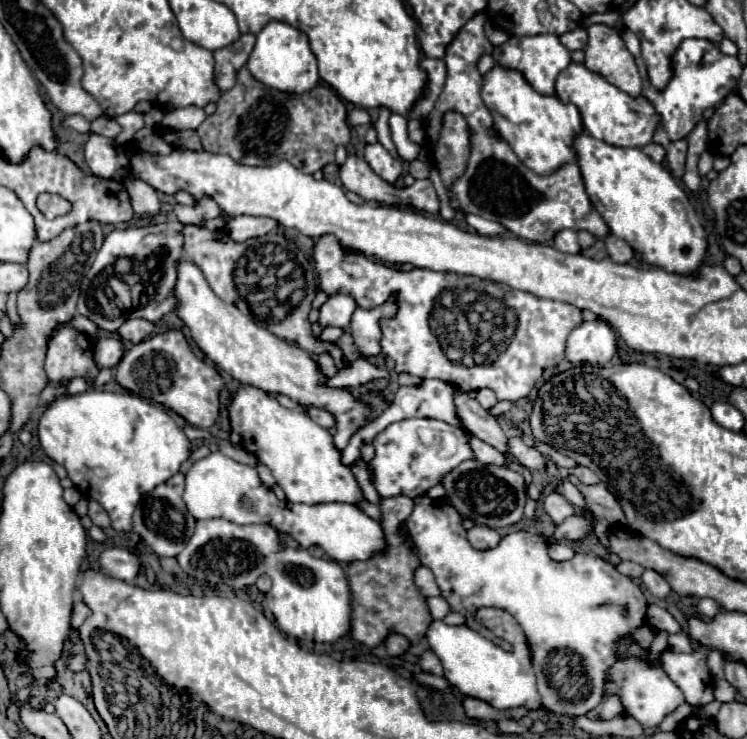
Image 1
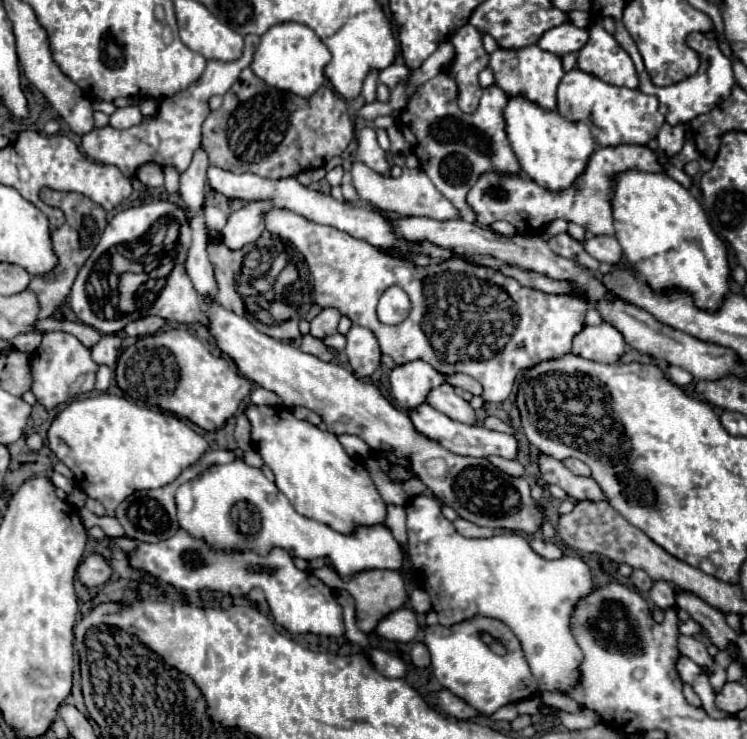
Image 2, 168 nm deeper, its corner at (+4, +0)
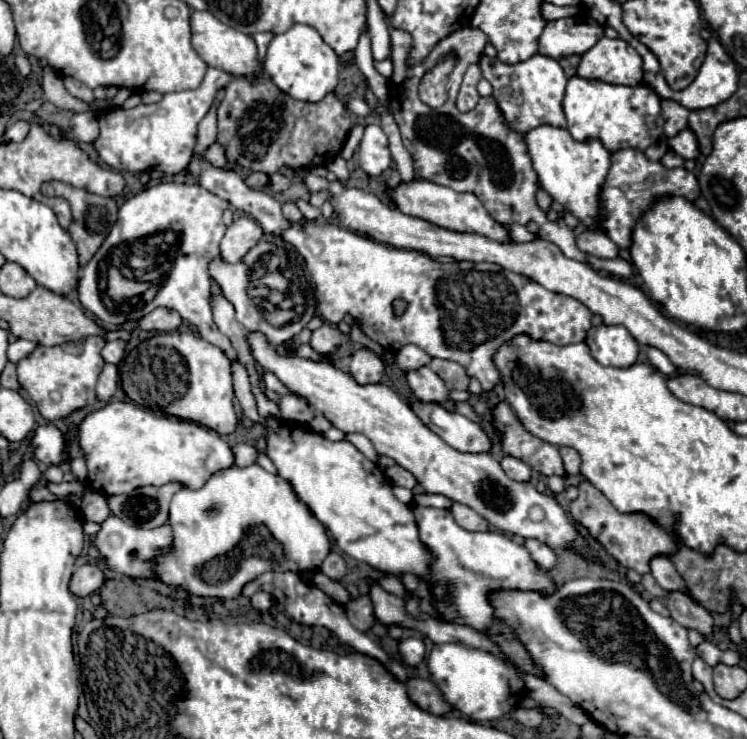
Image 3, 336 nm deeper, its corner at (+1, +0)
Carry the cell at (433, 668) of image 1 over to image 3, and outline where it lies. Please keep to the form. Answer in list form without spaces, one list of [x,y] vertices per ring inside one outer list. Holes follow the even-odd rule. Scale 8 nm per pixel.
[[[415,637],[403,639],[399,643],[399,653],[401,653],[403,663],[415,667],[425,659],[425,643],[423,643],[423,639],[415,639]]]

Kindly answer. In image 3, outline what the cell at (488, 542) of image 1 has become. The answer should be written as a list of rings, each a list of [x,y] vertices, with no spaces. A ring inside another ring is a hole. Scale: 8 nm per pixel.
[[[453,503],[451,513],[453,513],[453,519],[467,531],[487,531],[489,529],[489,523],[481,515],[475,515],[475,511],[471,511],[469,507]]]

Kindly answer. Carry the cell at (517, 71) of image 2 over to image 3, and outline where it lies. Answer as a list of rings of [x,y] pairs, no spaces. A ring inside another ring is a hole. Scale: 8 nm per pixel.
[[[481,55],[479,59],[483,77],[493,85],[493,97],[497,99],[507,123],[515,127],[519,133],[527,133],[529,129],[549,123],[555,127],[565,127],[565,115],[563,115],[563,95],[565,95],[565,85],[567,77],[559,65],[559,61],[545,57],[545,55],[533,55],[527,61],[509,65],[499,61],[497,57],[487,57]]]

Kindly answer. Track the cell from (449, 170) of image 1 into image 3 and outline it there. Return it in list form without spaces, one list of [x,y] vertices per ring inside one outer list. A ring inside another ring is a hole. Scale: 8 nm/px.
[[[465,27],[465,29],[451,33],[447,39],[443,39],[443,43],[439,43],[439,47],[435,47],[435,51],[431,51],[431,55],[427,57],[427,63],[421,63],[419,67],[407,67],[407,63],[405,63],[407,47],[411,45],[411,37],[405,31],[391,29],[391,43],[393,43],[391,59],[393,59],[395,73],[389,79],[389,89],[391,89],[389,91],[391,93],[389,107],[399,125],[403,145],[415,159],[415,177],[417,179],[425,179],[425,181],[433,181],[437,185],[451,187],[457,193],[475,193],[481,199],[483,207],[489,211],[489,215],[495,221],[499,221],[501,225],[505,225],[505,227],[511,223],[527,225],[529,221],[535,221],[539,225],[539,237],[555,243],[569,259],[579,259],[595,269],[603,269],[603,271],[609,271],[619,277],[631,275],[631,263],[621,257],[597,259],[593,255],[581,253],[575,245],[573,229],[563,225],[561,219],[555,223],[547,221],[545,213],[539,211],[539,207],[535,207],[535,191],[537,191],[539,183],[537,183],[537,175],[531,167],[531,157],[527,155],[527,145],[523,143],[521,135],[507,125],[505,115],[499,109],[495,97],[481,97],[477,107],[467,113],[461,113],[457,109],[455,99],[457,99],[457,93],[461,87],[463,75],[473,61],[477,63],[479,55],[483,53],[483,47],[487,43],[487,35],[483,35],[483,31]],[[451,55],[457,57],[457,63],[453,67],[453,73],[449,75],[449,83],[447,83],[449,99],[441,107],[431,109],[429,105],[425,105],[419,99],[419,93],[417,93],[419,81],[423,79],[425,73],[433,71],[443,59],[447,59]]]

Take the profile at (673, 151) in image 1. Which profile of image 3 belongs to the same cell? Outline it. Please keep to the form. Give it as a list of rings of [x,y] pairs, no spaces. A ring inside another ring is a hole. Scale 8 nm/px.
[[[663,101],[663,119],[665,119],[665,137],[671,139],[675,137],[679,131],[687,129],[687,117],[689,111],[685,107],[681,107],[675,101]]]

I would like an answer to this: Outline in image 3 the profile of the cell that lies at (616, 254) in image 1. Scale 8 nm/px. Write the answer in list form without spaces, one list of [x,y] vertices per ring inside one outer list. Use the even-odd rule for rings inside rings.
[[[583,231],[577,237],[577,247],[593,257],[599,259],[615,259],[619,257],[619,247],[605,235],[599,231]]]

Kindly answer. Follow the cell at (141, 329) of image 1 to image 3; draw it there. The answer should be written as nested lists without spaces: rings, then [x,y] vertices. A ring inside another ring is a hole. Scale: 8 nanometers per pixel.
[[[163,307],[151,311],[149,315],[145,315],[139,321],[139,327],[143,331],[175,331],[179,325],[181,325],[179,315],[175,315],[175,311],[171,311],[171,309],[163,309]]]

